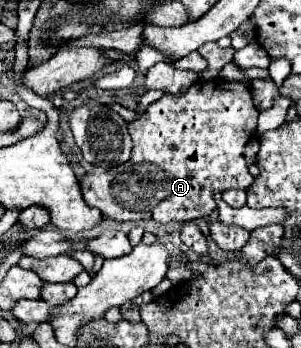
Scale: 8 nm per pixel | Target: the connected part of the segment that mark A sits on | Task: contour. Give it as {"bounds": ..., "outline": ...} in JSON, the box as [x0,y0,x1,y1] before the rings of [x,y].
{"bounds":[81,81,257,223],"outline":[[[197,81],[183,95],[165,93],[157,103],[133,123],[129,123],[129,135],[133,139],[131,159],[117,167],[93,167],[81,179],[81,193],[87,205],[97,207],[103,217],[115,221],[137,221],[155,219],[159,223],[169,221],[193,221],[203,215],[211,215],[217,207],[213,201],[215,191],[225,189],[247,189],[253,183],[249,167],[243,157],[243,149],[257,127],[257,107],[251,99],[247,83],[237,81]]]}

